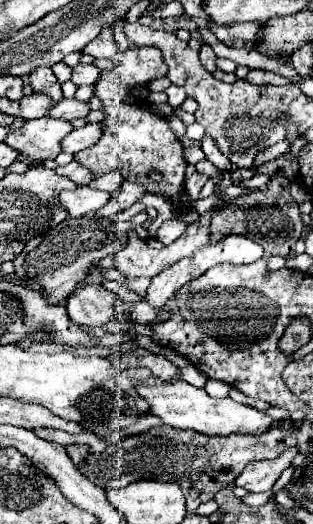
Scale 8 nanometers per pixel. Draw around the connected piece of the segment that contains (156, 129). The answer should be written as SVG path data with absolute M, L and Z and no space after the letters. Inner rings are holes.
M116 23L116 27L112 27L112 29L114 29L116 45L118 45L118 55L116 55L118 65L112 71L104 71L96 83L96 95L104 101L104 111L108 115L102 121L104 135L100 137L100 141L96 145L76 153L74 159L78 163L82 163L84 167L88 167L96 177L100 177L112 169L120 169L126 179L134 177L134 179L148 181L146 177L150 175L150 171L158 171L162 179L158 183L152 181L152 187L168 189L168 199L174 205L178 205L180 209L184 209L180 203L182 189L184 189L184 171L186 171L186 161L182 155L184 149L182 149L178 137L170 131L168 121L164 117L158 117L158 115L150 113L148 109L134 105L136 85L148 85L152 79L164 77L168 67L164 67L164 59L162 59L158 47L132 45L126 39L124 23Z

